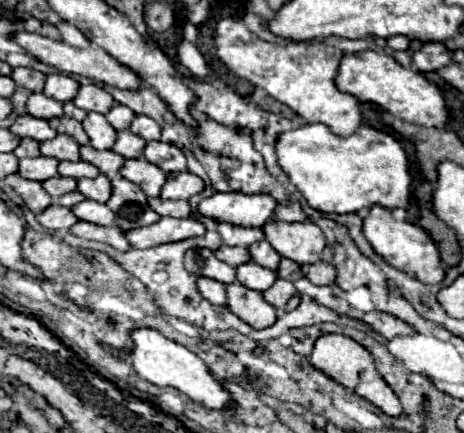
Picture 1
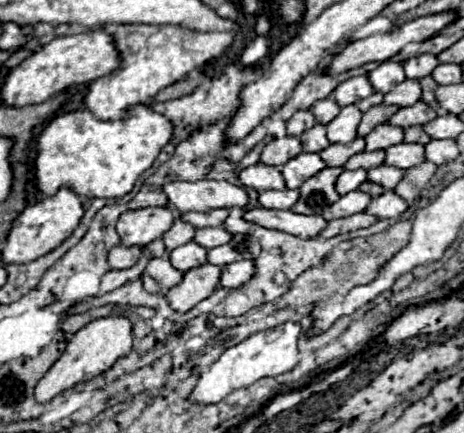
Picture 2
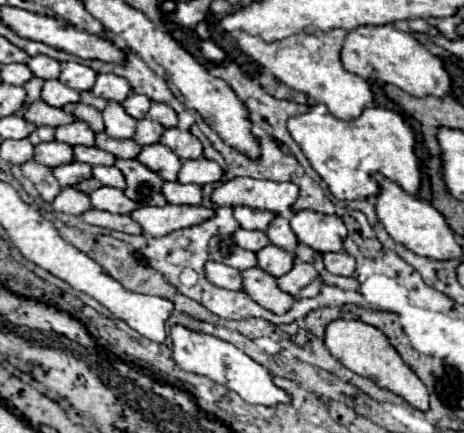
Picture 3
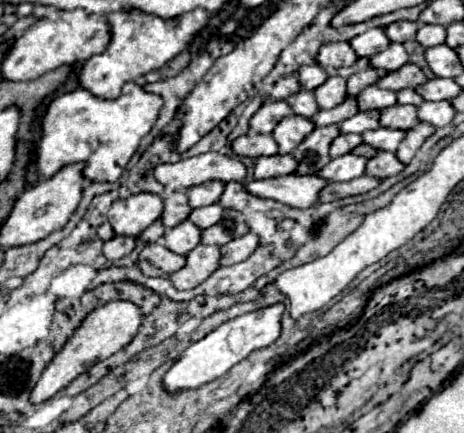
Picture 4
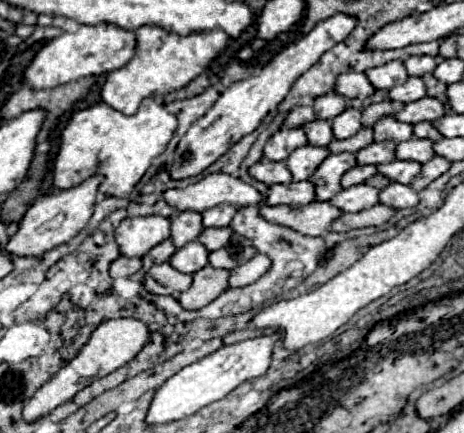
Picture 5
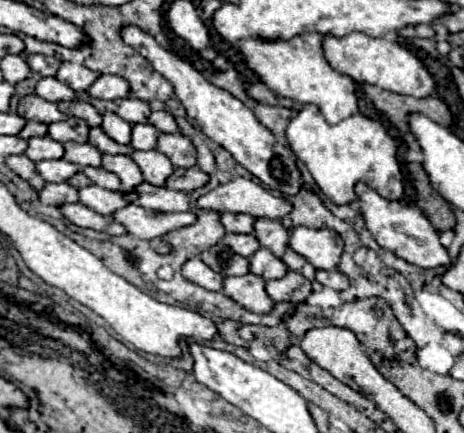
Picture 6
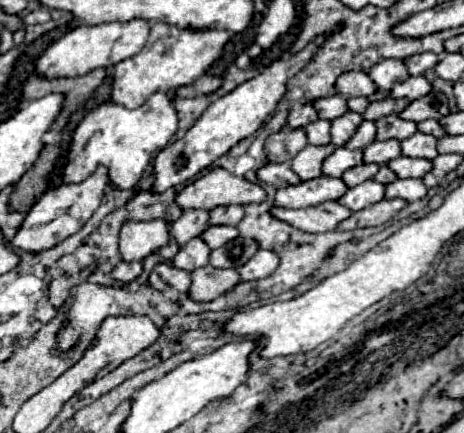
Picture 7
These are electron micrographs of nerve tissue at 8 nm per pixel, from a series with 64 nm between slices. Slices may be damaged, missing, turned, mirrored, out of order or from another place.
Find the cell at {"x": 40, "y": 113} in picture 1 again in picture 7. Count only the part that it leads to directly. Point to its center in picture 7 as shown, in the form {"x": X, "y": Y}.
{"x": 414, "y": 88}

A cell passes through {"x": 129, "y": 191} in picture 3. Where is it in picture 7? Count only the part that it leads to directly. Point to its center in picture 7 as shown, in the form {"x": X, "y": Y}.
{"x": 342, "y": 159}

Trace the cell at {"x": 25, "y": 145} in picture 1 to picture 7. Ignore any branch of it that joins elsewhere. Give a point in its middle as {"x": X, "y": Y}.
{"x": 431, "y": 127}

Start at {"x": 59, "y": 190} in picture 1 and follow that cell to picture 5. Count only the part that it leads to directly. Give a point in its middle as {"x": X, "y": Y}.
{"x": 404, "y": 172}

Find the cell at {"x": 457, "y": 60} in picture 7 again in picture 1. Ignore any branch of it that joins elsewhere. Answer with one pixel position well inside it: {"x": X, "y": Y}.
{"x": 1, "y": 86}

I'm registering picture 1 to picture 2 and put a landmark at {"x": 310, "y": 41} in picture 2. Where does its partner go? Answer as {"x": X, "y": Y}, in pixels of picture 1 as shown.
{"x": 137, "y": 49}

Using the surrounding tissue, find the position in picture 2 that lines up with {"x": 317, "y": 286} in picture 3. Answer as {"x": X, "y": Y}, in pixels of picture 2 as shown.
{"x": 146, "y": 281}

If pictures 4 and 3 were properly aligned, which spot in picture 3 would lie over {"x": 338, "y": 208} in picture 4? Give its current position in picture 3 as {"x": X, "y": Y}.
{"x": 117, "y": 239}

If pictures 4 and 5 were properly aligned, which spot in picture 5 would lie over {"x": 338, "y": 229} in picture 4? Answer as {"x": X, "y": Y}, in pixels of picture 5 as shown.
{"x": 345, "y": 260}

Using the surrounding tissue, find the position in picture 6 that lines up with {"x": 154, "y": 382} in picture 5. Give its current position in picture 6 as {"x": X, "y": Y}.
{"x": 299, "y": 392}

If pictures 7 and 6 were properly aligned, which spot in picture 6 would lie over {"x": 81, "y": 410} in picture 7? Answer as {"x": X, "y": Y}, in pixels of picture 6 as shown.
{"x": 371, "y": 422}

